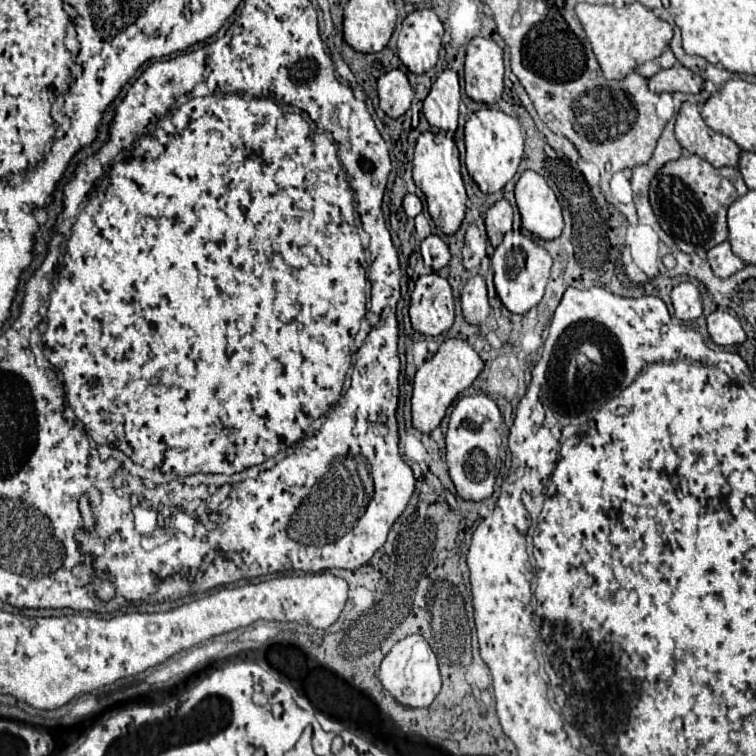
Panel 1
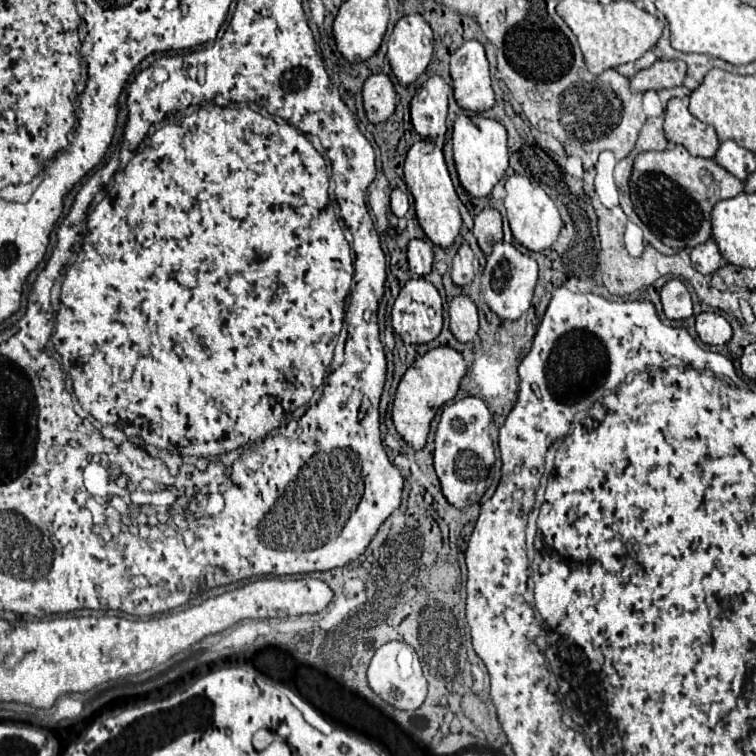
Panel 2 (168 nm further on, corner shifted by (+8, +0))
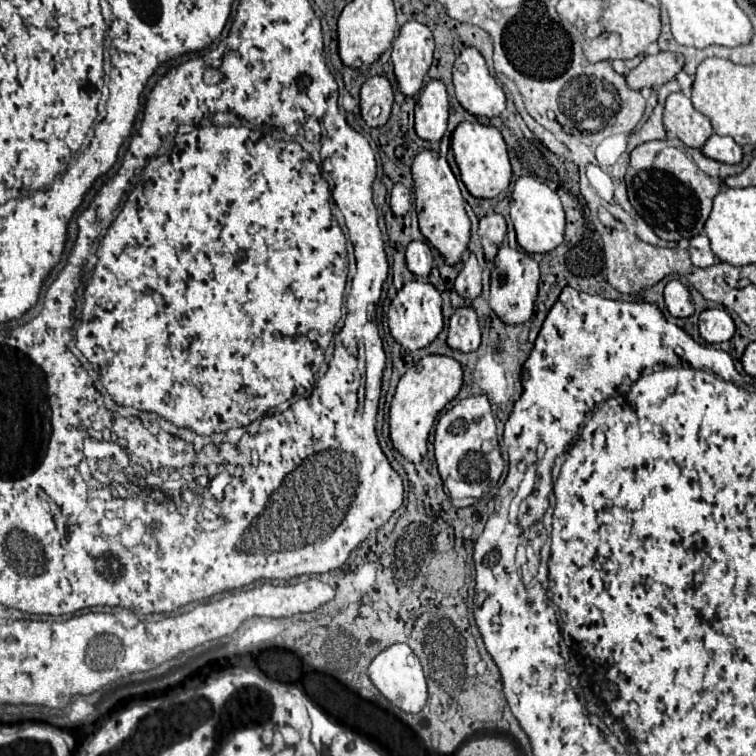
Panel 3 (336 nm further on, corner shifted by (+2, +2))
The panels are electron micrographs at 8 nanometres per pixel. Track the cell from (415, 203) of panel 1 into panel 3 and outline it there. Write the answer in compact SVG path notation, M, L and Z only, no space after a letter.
M396 184L390 192L390 208L394 216L404 216L412 208L412 192L404 184Z

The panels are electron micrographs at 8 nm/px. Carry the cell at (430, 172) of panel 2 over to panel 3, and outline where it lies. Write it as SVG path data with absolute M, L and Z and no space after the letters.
M422 150L411 166L414 178L414 196L416 196L416 212L420 220L420 232L426 240L444 256L446 264L458 264L462 252L470 242L470 218L464 210L464 198L458 188L458 180L450 170L444 156L434 150Z

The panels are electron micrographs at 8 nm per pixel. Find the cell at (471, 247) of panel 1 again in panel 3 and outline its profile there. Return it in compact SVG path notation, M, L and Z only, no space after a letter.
M470 254L456 278L454 284L456 292L464 298L464 300L474 300L476 296L480 296L482 290L482 268L476 262L476 256Z

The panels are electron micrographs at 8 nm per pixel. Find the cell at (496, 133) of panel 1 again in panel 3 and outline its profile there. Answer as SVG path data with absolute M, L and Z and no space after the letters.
M462 122L452 134L452 150L456 164L460 168L460 178L468 192L476 198L494 198L504 192L510 184L512 170L506 142L496 126L486 126L480 122Z

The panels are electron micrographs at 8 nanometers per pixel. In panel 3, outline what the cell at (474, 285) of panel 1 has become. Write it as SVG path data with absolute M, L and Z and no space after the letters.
M462 306L452 314L448 346L460 352L474 352L480 346L480 324L472 306Z

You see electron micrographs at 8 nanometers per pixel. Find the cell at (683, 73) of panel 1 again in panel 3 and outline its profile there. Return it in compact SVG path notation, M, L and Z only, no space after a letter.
M658 52L656 56L646 56L640 66L628 72L626 82L632 90L658 88L676 78L684 68L684 56L674 52Z

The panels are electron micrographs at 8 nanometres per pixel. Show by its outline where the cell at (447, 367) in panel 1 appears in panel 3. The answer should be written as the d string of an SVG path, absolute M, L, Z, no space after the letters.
M430 354L412 366L398 382L390 406L390 438L394 448L410 462L420 462L426 456L428 434L438 412L458 396L462 388L462 366L450 356Z

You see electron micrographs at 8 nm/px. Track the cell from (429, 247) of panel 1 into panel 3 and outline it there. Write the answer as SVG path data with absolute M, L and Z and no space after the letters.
M410 242L406 250L406 264L412 274L426 278L432 270L432 252L426 242Z

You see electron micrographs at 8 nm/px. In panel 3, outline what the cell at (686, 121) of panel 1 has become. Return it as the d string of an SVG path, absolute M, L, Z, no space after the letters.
M674 92L666 98L664 128L690 148L702 148L712 136L710 120L694 110L690 98L682 92Z

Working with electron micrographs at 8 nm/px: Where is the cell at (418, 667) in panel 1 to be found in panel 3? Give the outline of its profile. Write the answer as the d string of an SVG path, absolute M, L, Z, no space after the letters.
M394 644L386 650L382 650L368 668L372 684L380 690L380 694L390 700L394 706L398 706L404 712L420 712L428 698L428 686L426 676L422 672L418 656L412 652L408 644Z

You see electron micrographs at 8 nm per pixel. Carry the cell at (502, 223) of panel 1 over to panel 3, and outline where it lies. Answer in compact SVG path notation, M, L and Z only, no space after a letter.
M488 214L484 218L480 218L480 242L484 248L484 256L486 260L494 260L498 246L502 244L504 236L506 236L506 220L500 214Z

